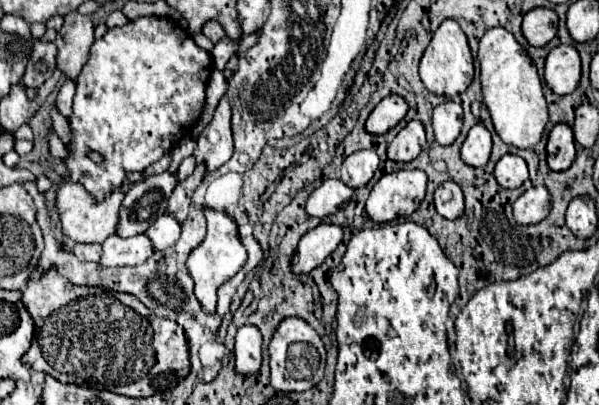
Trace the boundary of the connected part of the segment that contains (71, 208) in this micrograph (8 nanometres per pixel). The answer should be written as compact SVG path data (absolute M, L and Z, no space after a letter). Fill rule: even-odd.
M62 178L58 182L58 190L56 190L56 210L62 222L62 230L68 238L72 238L74 242L82 242L82 244L90 244L90 242L104 242L108 236L114 234L114 226L118 224L118 210L122 204L122 192L114 192L110 194L104 202L96 204L94 198L90 198L90 194L86 194L86 190L82 190L82 186L78 186L76 182L70 182L66 178Z

